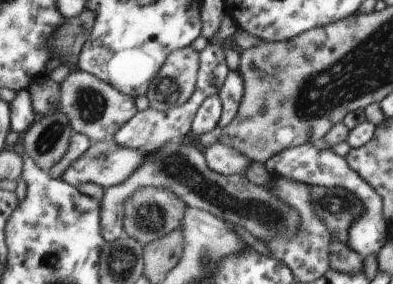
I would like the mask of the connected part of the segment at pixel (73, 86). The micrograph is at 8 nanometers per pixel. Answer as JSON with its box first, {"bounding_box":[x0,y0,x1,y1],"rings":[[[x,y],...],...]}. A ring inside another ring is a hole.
{"bounding_box":[58,68,137,143],"rings":[[[80,68],[69,73],[60,83],[58,110],[67,117],[72,131],[86,135],[91,143],[97,143],[115,135],[119,128],[137,113],[135,97],[117,91],[106,81]]]}

